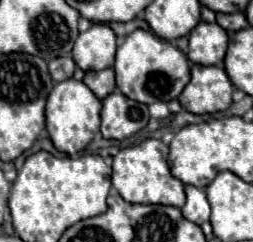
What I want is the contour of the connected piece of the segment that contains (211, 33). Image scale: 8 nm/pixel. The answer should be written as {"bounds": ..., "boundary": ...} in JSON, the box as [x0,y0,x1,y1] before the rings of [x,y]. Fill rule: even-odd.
{"bounds":[188,22,228,66],"boundary":[[[200,22],[190,34],[188,34],[188,60],[194,64],[204,66],[222,66],[226,48],[228,48],[228,36],[218,24]]]}

